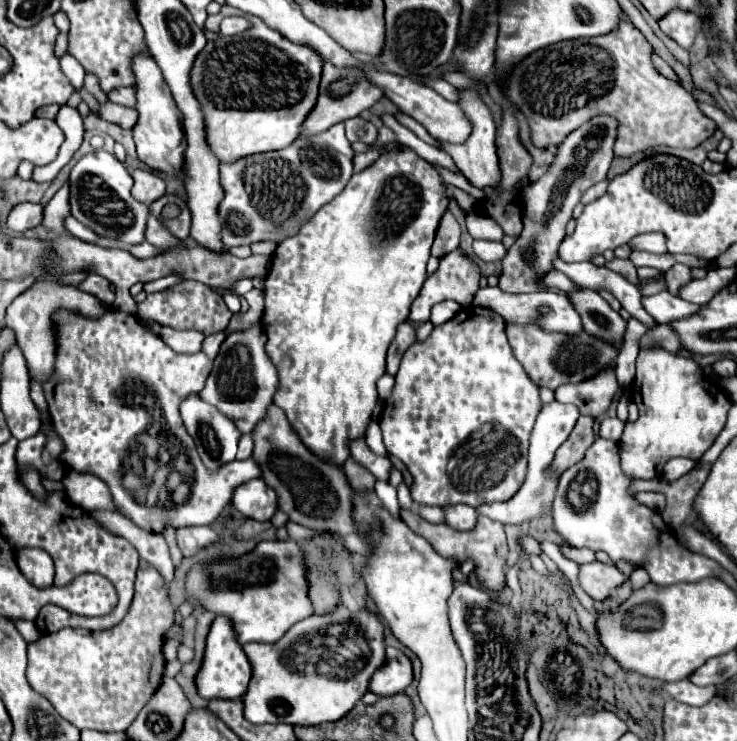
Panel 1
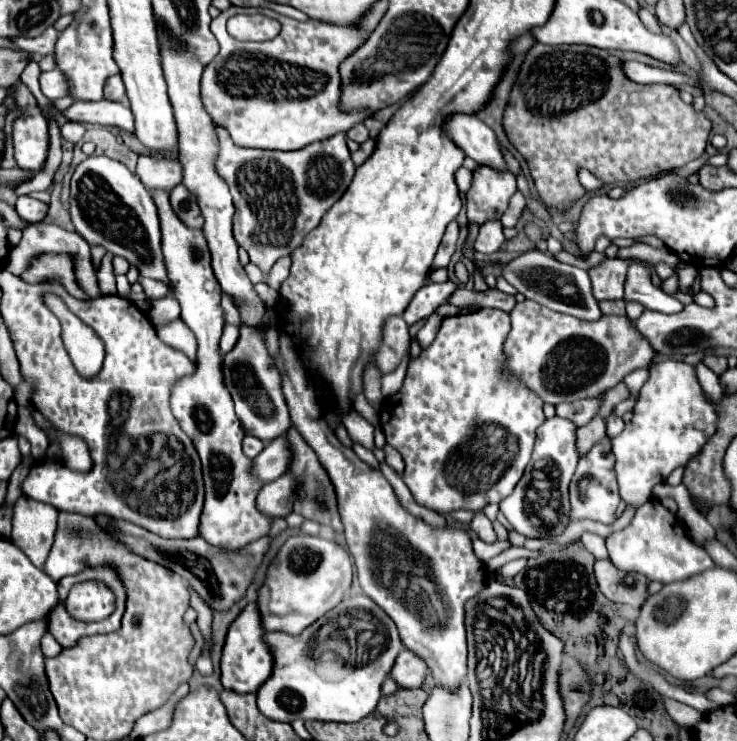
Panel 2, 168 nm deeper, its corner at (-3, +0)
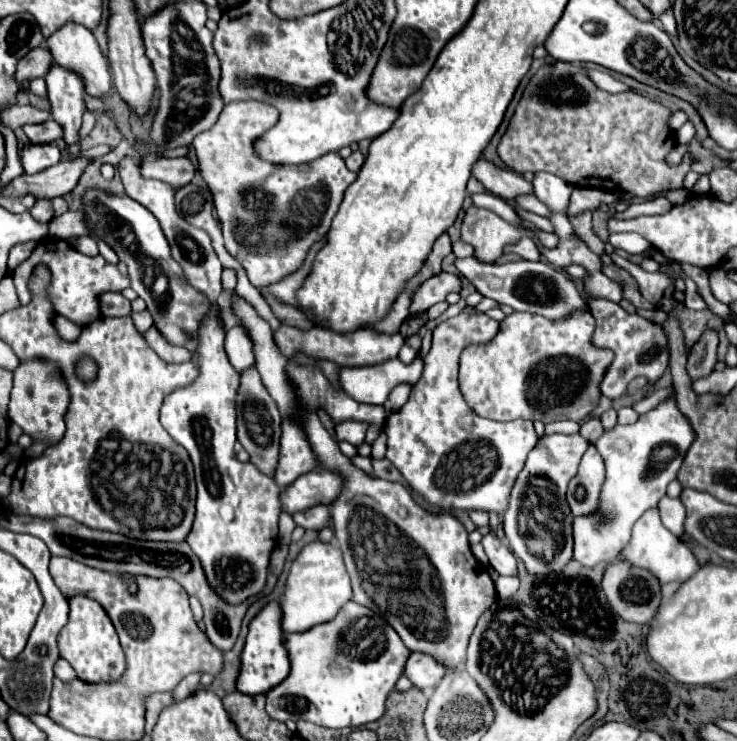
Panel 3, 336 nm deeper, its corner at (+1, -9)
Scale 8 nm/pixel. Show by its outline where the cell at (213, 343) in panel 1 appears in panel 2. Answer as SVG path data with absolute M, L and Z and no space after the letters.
M227 324L223 330L223 336L221 336L221 354L231 352L233 346L237 344L237 340L239 340L239 326Z

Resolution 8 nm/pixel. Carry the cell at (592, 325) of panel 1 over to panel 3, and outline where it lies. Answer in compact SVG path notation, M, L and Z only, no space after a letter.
M469 257L469 259L455 259L455 267L463 277L467 277L475 285L475 289L483 297L491 297L501 305L513 307L515 311L537 313L551 321L559 321L567 319L575 311L589 309L581 293L577 291L575 281L565 271L555 269L543 261L515 261L497 265L497 263L479 263L479 259Z

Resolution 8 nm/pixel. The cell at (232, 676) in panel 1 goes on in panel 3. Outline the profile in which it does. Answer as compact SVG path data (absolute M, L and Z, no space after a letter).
M277 601L267 603L249 623L245 647L241 651L241 669L235 681L237 691L245 695L259 695L267 693L275 685L279 685L289 675L289 657L281 643L283 631L281 631L281 609Z

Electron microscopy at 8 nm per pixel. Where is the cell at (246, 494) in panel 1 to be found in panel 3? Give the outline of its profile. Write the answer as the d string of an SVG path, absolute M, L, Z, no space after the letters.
M313 469L281 491L281 509L289 515L313 505L329 505L341 491L341 477L327 469Z

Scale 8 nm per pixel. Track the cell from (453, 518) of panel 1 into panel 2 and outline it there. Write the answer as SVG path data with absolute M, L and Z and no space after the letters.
M479 512L479 514L473 518L471 530L473 530L483 542L487 542L487 544L495 544L495 542L497 542L497 534L495 534L491 522L487 520L487 516L485 516L483 512Z

